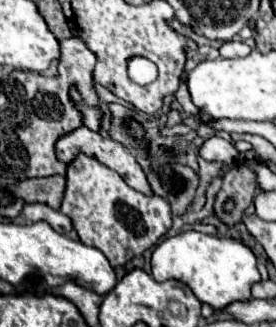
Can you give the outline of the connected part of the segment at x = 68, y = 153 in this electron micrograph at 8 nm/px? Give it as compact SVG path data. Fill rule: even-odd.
M81 125L75 131L61 135L55 143L55 153L61 163L71 163L71 159L75 159L75 155L79 151L83 151L83 153L95 157L97 161L101 161L103 165L115 169L133 189L137 189L145 195L153 193L141 165L135 161L131 151L127 147L123 147L119 141L105 139L99 133Z

